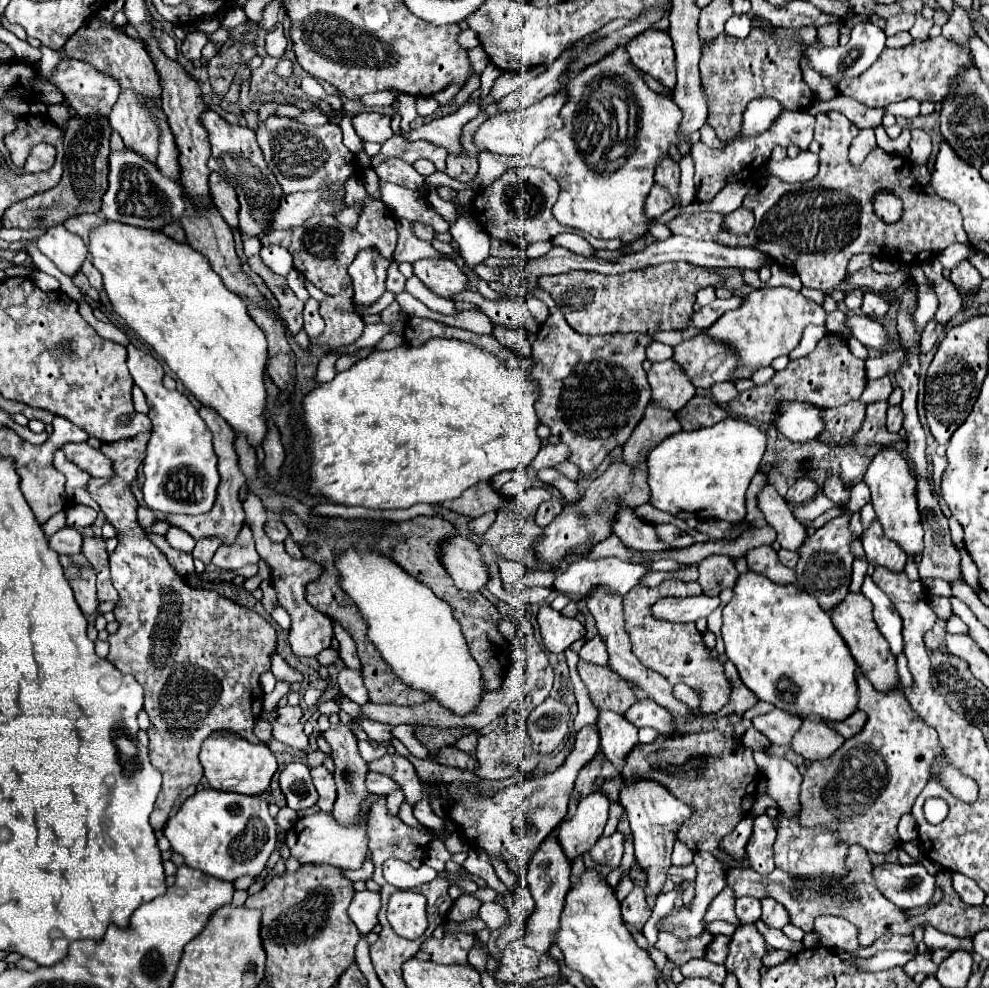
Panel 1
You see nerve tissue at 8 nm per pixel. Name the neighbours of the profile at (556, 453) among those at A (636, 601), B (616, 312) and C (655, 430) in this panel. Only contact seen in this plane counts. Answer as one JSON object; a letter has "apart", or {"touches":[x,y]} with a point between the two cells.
{"A":"apart","B":"apart","C":"apart"}

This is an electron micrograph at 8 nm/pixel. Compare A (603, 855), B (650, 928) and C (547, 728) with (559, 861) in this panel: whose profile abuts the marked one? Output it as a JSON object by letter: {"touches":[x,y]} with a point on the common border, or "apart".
{"A":"apart","B":"apart","C":"apart"}

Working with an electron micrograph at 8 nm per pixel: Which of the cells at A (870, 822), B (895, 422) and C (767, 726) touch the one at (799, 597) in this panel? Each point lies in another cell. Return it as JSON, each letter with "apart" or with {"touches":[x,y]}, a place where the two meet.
{"A":{"touches":[857,691]},"B":"apart","C":{"touches":[790,713]}}

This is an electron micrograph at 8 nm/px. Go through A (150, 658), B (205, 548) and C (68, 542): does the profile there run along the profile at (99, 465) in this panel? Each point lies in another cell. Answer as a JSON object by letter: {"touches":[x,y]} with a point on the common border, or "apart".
{"A":{"touches":[102,477]},"B":"apart","C":"apart"}

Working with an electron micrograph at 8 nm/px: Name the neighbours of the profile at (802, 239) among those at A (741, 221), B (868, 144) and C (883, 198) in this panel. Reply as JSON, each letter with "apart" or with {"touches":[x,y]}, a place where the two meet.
{"A":{"touches":[742,233]},"B":{"touches":[848,151]},"C":{"touches":[900,200]}}

